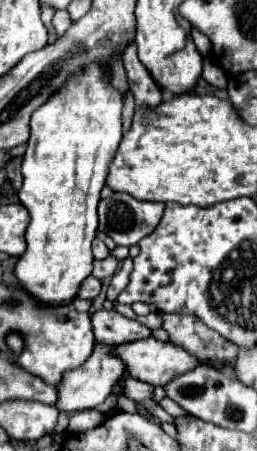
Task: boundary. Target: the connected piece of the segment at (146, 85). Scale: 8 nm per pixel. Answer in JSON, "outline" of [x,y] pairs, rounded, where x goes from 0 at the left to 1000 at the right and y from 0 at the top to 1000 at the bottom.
{"outline":[[[525,89],[486,102],[479,142],[486,142],[486,151],[494,151],[502,195],[510,195],[518,208],[525,208],[533,239],[541,239],[549,231],[572,231],[580,239],[603,239],[603,235],[634,222],[626,195],[619,195],[611,182],[588,173],[580,155],[572,155],[572,151],[549,142],[549,133],[533,129],[533,98],[525,98]]]}

